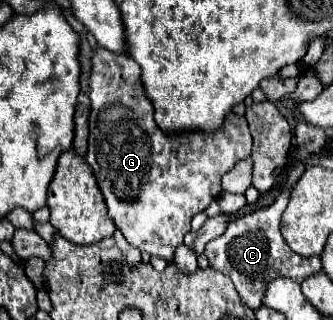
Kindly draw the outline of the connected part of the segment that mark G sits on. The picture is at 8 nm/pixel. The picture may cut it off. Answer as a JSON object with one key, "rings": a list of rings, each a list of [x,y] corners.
{"rings":[[[98,45],[92,53],[92,71],[90,71],[90,77],[88,77],[88,85],[90,85],[90,117],[88,117],[88,123],[90,123],[90,137],[88,137],[88,155],[86,155],[86,161],[88,165],[92,167],[94,171],[94,177],[98,181],[98,187],[104,195],[104,201],[108,205],[108,215],[110,219],[114,221],[116,229],[122,231],[124,239],[136,247],[140,253],[148,253],[150,257],[162,257],[166,261],[172,261],[174,259],[174,253],[176,253],[176,247],[182,245],[184,241],[184,235],[190,231],[190,221],[196,213],[204,211],[210,203],[216,201],[216,195],[222,193],[222,175],[228,173],[238,161],[246,159],[252,151],[252,135],[248,131],[248,123],[244,117],[238,117],[236,113],[228,115],[228,119],[224,121],[224,129],[220,129],[216,135],[164,135],[158,127],[156,127],[156,121],[152,117],[152,105],[148,103],[148,99],[144,99],[144,95],[140,95],[140,67],[136,63],[132,63],[132,59],[124,57],[124,55],[118,55],[118,53],[112,53],[108,49],[104,49],[102,45]]]}

